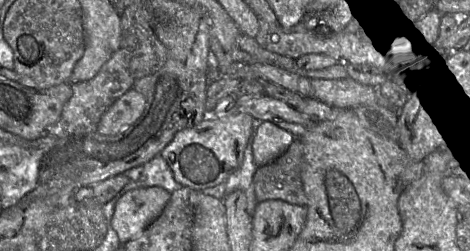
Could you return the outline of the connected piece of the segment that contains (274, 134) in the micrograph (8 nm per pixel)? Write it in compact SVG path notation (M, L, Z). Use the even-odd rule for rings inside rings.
M272 121L261 122L253 135L253 155L258 167L282 155L296 137Z

